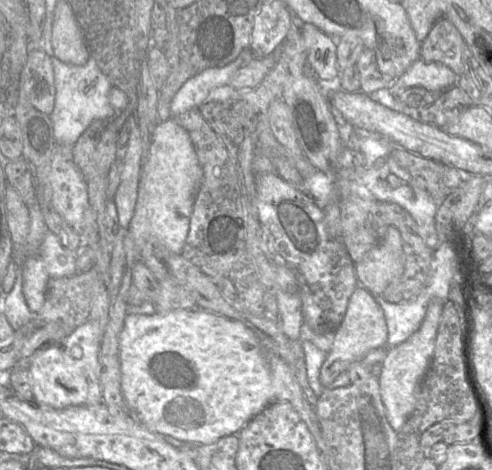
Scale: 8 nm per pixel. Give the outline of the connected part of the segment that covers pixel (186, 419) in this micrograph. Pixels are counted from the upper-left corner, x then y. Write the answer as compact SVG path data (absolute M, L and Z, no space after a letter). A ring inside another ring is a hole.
M183 309L183 310L173 310L164 313L157 313L155 312L152 315L142 315L142 314L127 314L124 319L124 324L122 331L119 337L119 357L120 357L120 364L121 364L121 386L122 392L125 399L125 402L130 410L132 410L137 416L138 420L145 425L147 428L152 430L153 432L159 435L167 435L182 440L184 442L190 442L195 444L209 444L219 440L221 437L228 436L228 435L236 435L240 432L240 430L256 415L262 412L269 404L273 401L273 389L272 389L272 381L271 381L271 374L270 369L267 364L267 361L262 353L259 341L255 336L254 332L247 328L246 325L242 324L237 320L233 320L224 316L220 316L214 314L210 311L206 311L203 309L191 310L191 309Z

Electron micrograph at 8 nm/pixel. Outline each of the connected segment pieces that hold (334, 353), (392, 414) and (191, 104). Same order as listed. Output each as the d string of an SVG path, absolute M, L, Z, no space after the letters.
M357 287L351 295L340 325L334 331L331 350L320 369L320 382L329 387L335 378L346 372L351 363L362 359L370 351L387 347L388 329L384 312L375 296L364 287Z
M431 300L419 329L401 344L387 348L387 355L380 365L381 373L378 377L380 395L386 418L396 433L402 429L416 406L420 384L433 359L441 313L442 301Z
M242 57L224 67L206 69L189 78L171 101L171 115L178 116L197 108L214 88L228 84L234 73L243 65Z

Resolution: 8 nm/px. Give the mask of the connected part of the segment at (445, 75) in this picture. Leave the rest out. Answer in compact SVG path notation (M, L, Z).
M420 57L413 62L397 80L389 87L384 87L384 89L388 89L390 93L396 97L410 87L422 87L430 91L443 91L456 84L456 81L457 75L451 69L440 63L425 61Z

